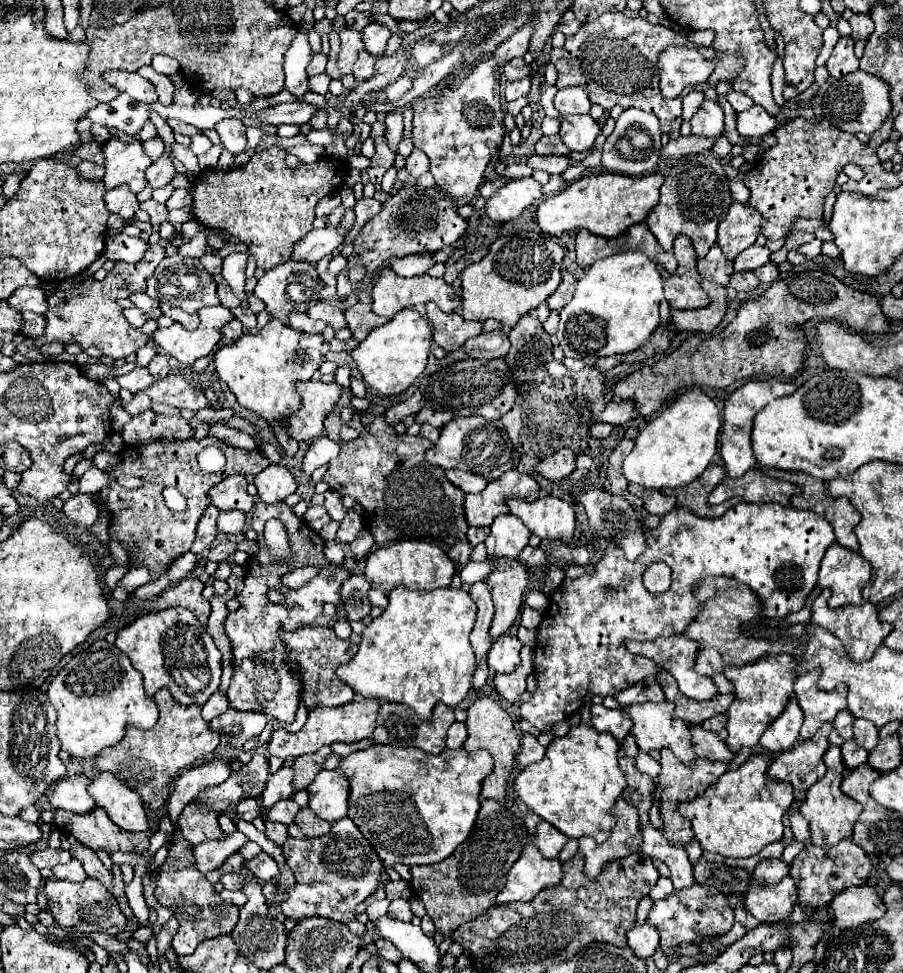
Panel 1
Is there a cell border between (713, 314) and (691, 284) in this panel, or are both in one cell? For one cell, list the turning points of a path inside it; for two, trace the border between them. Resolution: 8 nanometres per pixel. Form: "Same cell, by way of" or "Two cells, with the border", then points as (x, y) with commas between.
Two cells, with the border (673, 310), (687, 311), (704, 308), (710, 304), (710, 298), (703, 290), (701, 284), (702, 278)

